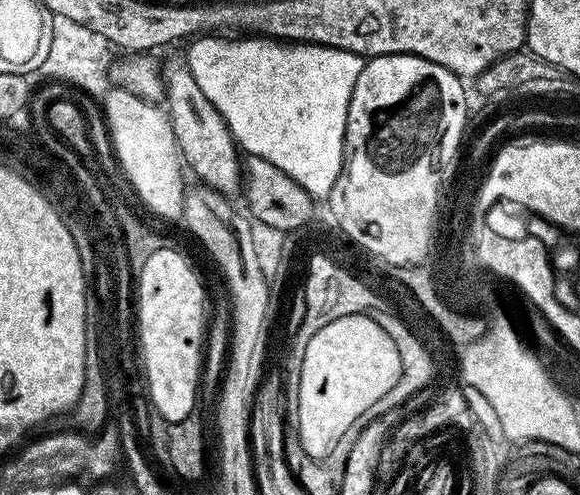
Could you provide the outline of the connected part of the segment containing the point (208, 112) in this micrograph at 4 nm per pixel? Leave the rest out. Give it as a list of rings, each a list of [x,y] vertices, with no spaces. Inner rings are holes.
[[[182,58],[171,59],[162,68],[165,84],[165,110],[175,130],[176,145],[182,162],[191,166],[198,182],[224,193],[238,192],[241,187],[241,159],[235,156],[237,144],[227,128],[227,122],[201,93],[201,85],[193,77]]]

